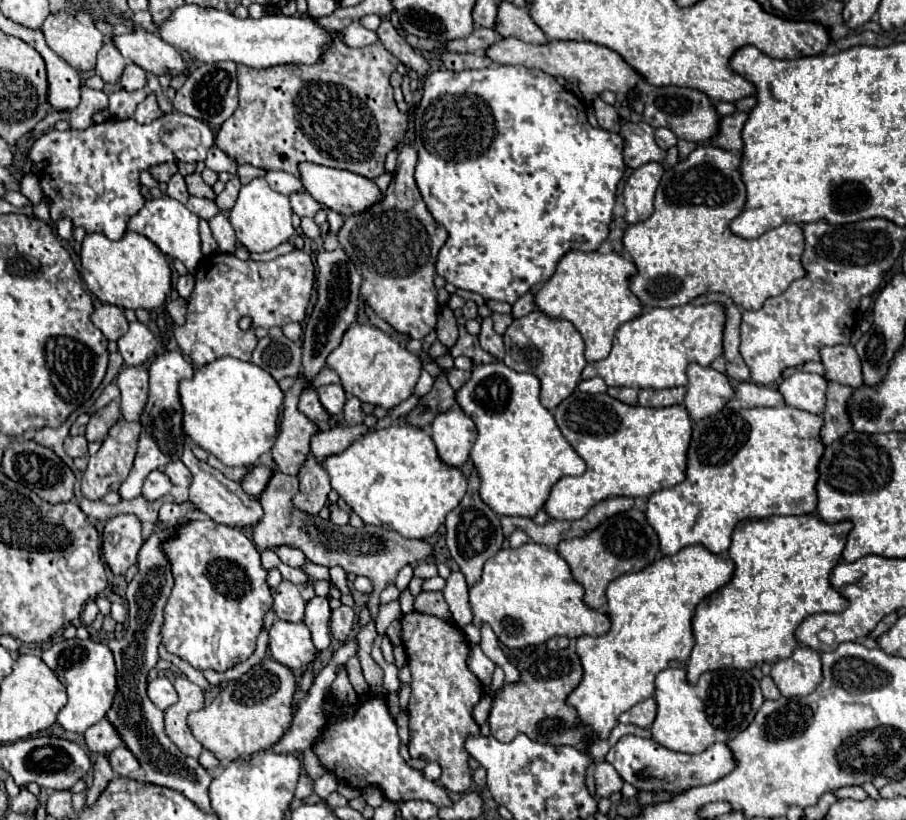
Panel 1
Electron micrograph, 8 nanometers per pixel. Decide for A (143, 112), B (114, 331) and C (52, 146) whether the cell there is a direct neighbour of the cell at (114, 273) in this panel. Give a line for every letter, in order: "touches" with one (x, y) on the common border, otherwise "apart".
A: apart
B: touches (113, 304)
C: touches (106, 236)

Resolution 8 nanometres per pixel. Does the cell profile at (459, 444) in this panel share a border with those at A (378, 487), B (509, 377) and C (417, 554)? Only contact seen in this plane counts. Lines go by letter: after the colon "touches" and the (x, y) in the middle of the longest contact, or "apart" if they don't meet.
A: touches (438, 454)
B: touches (474, 427)
C: apart

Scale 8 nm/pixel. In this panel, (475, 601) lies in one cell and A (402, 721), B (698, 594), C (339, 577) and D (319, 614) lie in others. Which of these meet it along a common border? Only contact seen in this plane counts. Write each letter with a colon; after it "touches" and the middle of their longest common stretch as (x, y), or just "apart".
A: apart
B: touches (598, 635)
C: apart
D: apart

